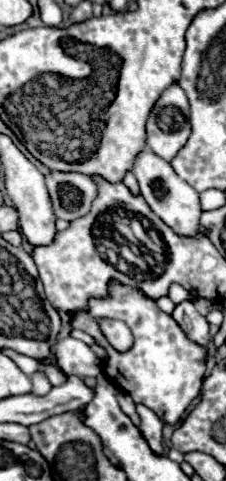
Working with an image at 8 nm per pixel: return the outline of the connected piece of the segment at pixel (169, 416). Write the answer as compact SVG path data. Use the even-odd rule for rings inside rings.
M110 283L110 295L106 299L92 299L90 313L72 315L72 327L92 335L108 353L104 373L114 385L130 393L134 403L142 403L152 409L166 425L176 425L188 405L198 397L204 371L206 371L206 349L192 343L178 323L162 313L158 305L140 295L136 289L120 283ZM98 319L120 319L134 333L134 345L128 351L116 351L102 335Z

